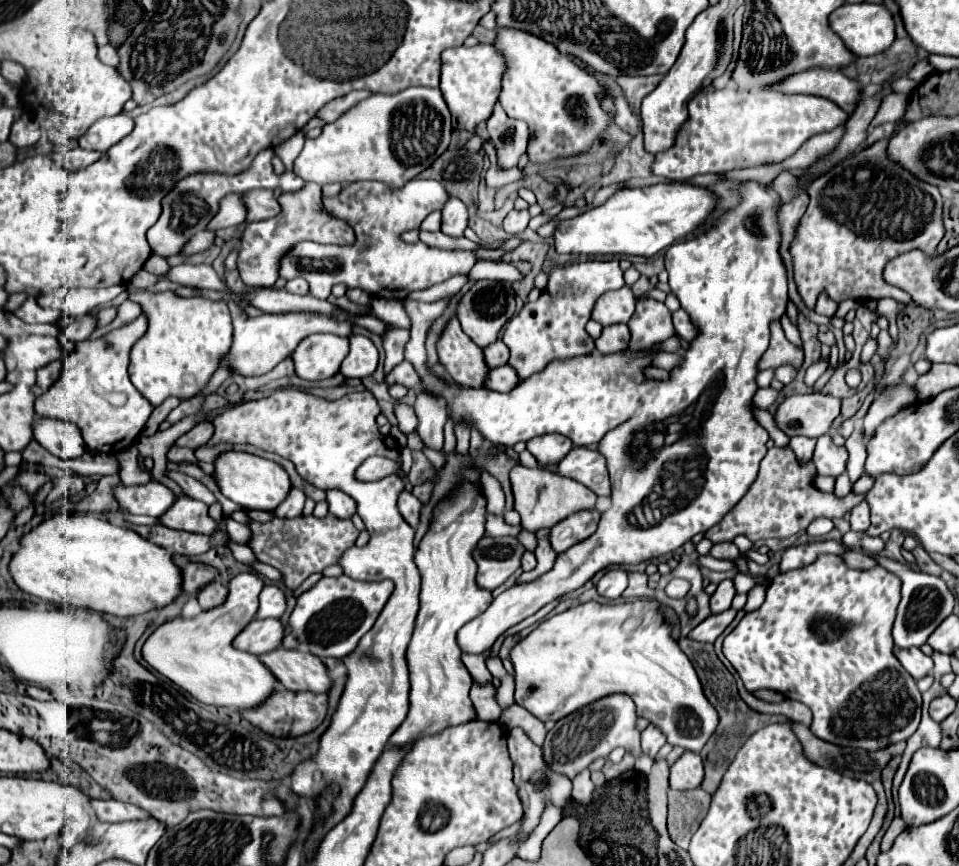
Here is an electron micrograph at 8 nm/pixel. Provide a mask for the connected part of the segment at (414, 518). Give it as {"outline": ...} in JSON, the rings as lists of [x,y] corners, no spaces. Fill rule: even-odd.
{"outline":[[[404,490],[404,492],[400,494],[400,498],[398,498],[398,510],[400,510],[400,514],[404,516],[404,520],[406,520],[412,528],[418,528],[422,502],[420,502],[416,496],[412,496],[410,492]]]}

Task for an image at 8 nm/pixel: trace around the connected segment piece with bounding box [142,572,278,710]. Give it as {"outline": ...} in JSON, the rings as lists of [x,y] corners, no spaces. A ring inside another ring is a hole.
{"outline":[[[256,572],[234,576],[230,580],[228,598],[222,606],[202,612],[196,618],[174,618],[172,622],[162,624],[144,642],[144,660],[176,686],[190,692],[198,702],[234,710],[254,710],[254,706],[260,706],[268,694],[276,690],[278,682],[258,656],[236,650],[232,642],[240,630],[256,620],[262,586],[264,580]]]}

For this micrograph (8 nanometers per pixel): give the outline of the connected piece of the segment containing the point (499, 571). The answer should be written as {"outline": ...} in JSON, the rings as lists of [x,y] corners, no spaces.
{"outline":[[[484,536],[474,548],[472,556],[478,564],[476,584],[486,590],[496,590],[520,566],[524,546],[510,536],[490,538]]]}

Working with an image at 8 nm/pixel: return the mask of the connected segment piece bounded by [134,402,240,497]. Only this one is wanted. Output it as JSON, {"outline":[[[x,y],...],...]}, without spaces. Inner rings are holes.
{"outline":[[[228,402],[226,406],[216,408],[216,410],[208,412],[208,414],[198,412],[198,414],[194,414],[194,416],[186,416],[186,418],[182,418],[180,422],[172,424],[170,428],[166,428],[166,430],[158,430],[158,432],[152,434],[152,436],[140,434],[140,438],[134,442],[134,446],[138,448],[140,456],[150,456],[150,458],[154,458],[154,466],[149,471],[152,479],[166,485],[174,492],[174,494],[176,494],[176,496],[184,496],[182,489],[172,479],[165,475],[168,462],[168,460],[166,460],[168,446],[174,444],[182,434],[190,432],[196,424],[206,422],[210,416],[220,416],[220,414],[224,414],[224,412],[232,410],[232,408],[236,408],[238,404],[240,404],[240,402]]]}

